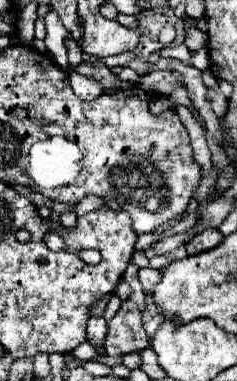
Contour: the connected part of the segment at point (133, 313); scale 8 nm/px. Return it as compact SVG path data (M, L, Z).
M129 264L123 274L123 280L131 286L133 292L107 324L107 338L105 338L107 356L125 356L141 352L149 346L149 338L143 328L143 312L147 308L147 296L137 280L137 272L139 268L135 264Z

